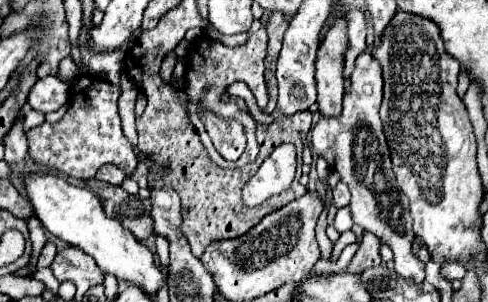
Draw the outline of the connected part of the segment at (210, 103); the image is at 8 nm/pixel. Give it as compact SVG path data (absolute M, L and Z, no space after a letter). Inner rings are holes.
M260 28L258 32L252 32L248 36L248 40L242 44L242 46L224 46L220 40L212 38L208 32L202 32L194 42L190 42L188 46L188 52L186 52L186 74L184 74L184 92L186 92L186 108L188 108L188 118L192 120L192 126L196 128L200 140L204 142L212 162L216 162L220 168L242 168L244 164L250 164L252 160L256 160L258 156L258 142L256 142L256 122L254 118L248 114L248 112L242 112L238 110L238 106L234 102L224 102L222 96L224 96L224 90L232 84L232 82L244 82L250 92L254 94L256 102L260 104L266 104L268 102L268 94L266 94L266 80L264 80L264 56L266 56L266 30ZM208 86L208 92L204 92L204 88ZM198 104L204 104L206 110L212 110L216 112L218 116L222 118L238 118L244 126L244 132L246 132L246 138L248 138L248 146L244 150L244 154L236 160L236 162L226 162L218 152L216 148L212 146L212 140L202 124L202 120L198 118L198 112L196 112L196 106Z

